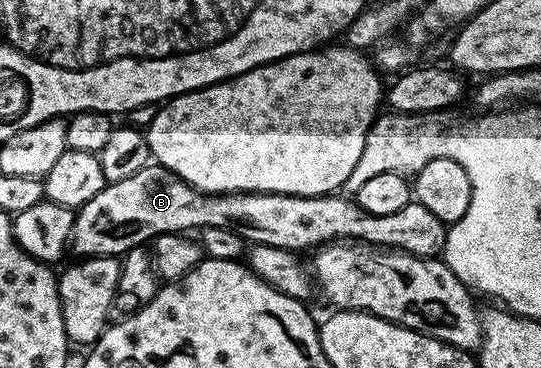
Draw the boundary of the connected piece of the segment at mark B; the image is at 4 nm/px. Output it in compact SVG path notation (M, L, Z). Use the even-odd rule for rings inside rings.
M150 163L144 165L139 171L135 171L135 175L131 175L128 179L121 179L119 181L110 181L101 188L99 195L95 195L95 199L91 199L80 209L76 210L73 218L73 235L71 238L71 249L78 254L78 258L84 259L87 257L116 257L120 258L122 255L129 255L133 252L132 249L136 245L152 242L153 238L158 237L161 233L179 233L184 234L186 231L200 231L207 227L221 227L232 229L239 236L245 238L246 242L254 245L270 245L271 247L283 248L292 251L302 251L301 249L309 249L308 251L316 250L322 245L340 242L342 239L352 239L357 243L364 243L366 245L376 245L387 249L401 249L404 253L413 253L416 257L432 257L436 258L438 255L445 252L445 234L447 226L444 221L439 219L439 215L434 215L431 211L427 211L427 207L411 203L407 207L402 207L400 211L395 211L395 215L371 215L367 211L363 211L357 206L356 200L350 199L349 201L342 195L326 195L324 197L296 197L295 195L287 195L286 193L218 193L216 195L211 193L200 193L195 187L191 187L179 175L175 175L167 167Z

